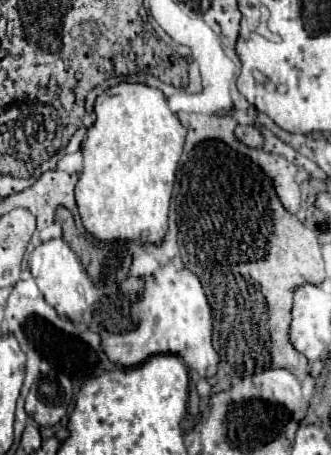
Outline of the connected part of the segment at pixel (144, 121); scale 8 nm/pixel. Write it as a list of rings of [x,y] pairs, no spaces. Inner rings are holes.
[[[117,83],[109,87],[95,99],[93,111],[97,119],[81,145],[85,161],[75,189],[81,221],[85,229],[101,241],[113,237],[159,243],[167,233],[167,211],[187,131],[177,115],[167,107],[163,91],[145,83]]]

